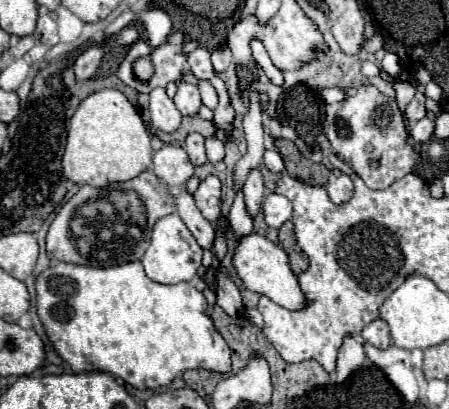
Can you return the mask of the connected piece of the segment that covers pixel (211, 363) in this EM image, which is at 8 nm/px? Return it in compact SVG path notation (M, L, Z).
M56 261L52 263L52 267L48 267L46 271L42 271L36 279L36 305L38 305L38 315L40 321L44 323L44 329L54 345L54 349L60 353L60 357L72 365L72 369L76 373L82 371L106 371L112 373L114 377L120 377L124 383L136 387L136 389L158 389L158 387L166 387L168 383L172 383L172 379L188 369L208 369L208 371L216 371L216 373L228 373L230 371L230 347L226 345L226 341L222 339L222 335L218 335L212 319L206 315L206 297L194 289L190 283L176 283L176 285L162 285L162 283L154 283L152 279L148 279L148 275L144 273L144 267L140 261L132 261L132 263L124 263L124 265L116 265L116 267L82 267L82 265L72 265L72 263L62 263Z

